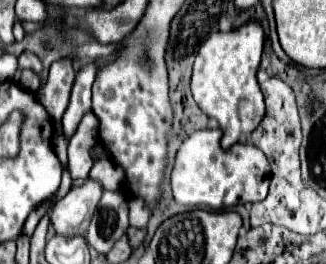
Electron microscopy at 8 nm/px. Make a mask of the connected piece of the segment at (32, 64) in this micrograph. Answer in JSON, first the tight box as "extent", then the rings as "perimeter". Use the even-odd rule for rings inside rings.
{"extent":[18,50,42,74],"perimeter":[[[24,50],[24,52],[18,56],[18,68],[20,68],[20,70],[26,70],[26,68],[28,68],[28,70],[40,74],[40,72],[42,72],[42,62],[40,62],[40,58],[38,58],[34,52]]]}

